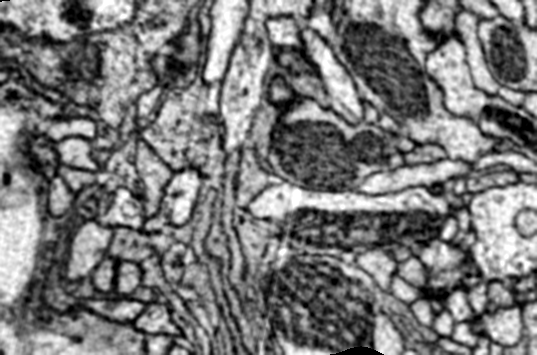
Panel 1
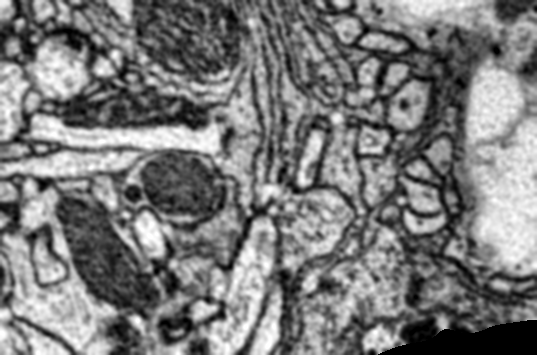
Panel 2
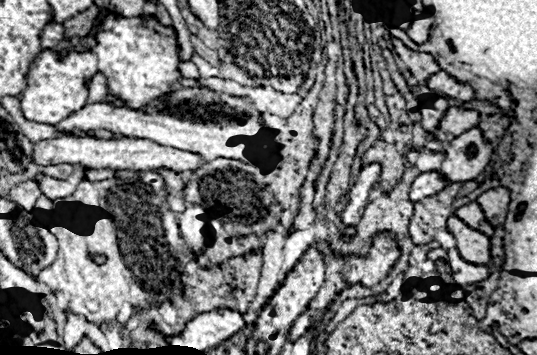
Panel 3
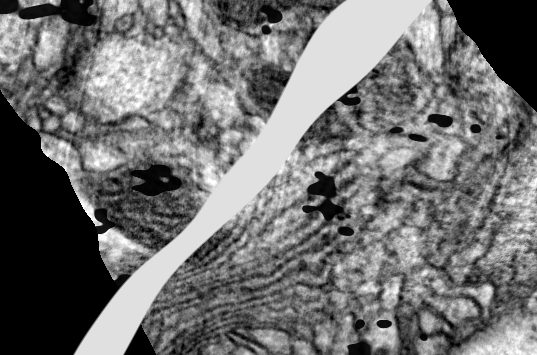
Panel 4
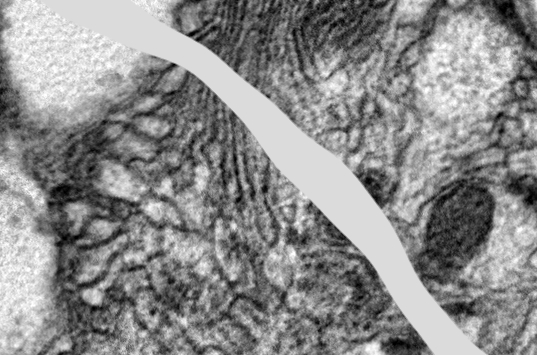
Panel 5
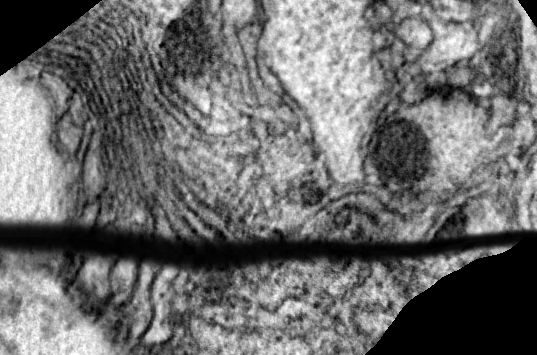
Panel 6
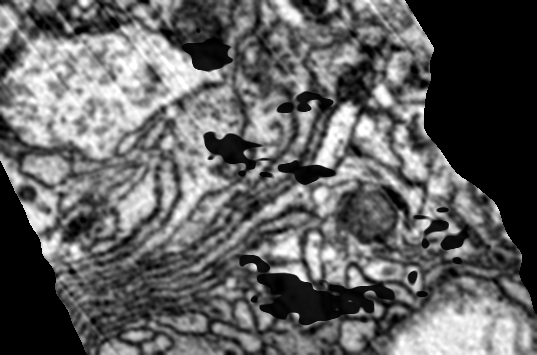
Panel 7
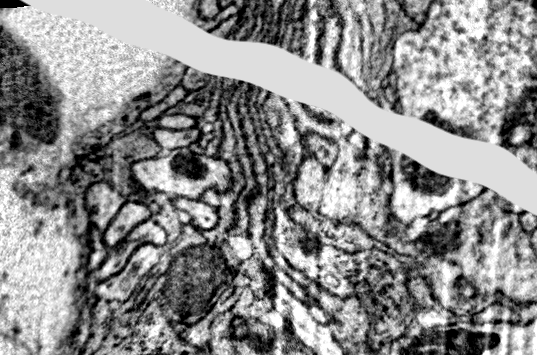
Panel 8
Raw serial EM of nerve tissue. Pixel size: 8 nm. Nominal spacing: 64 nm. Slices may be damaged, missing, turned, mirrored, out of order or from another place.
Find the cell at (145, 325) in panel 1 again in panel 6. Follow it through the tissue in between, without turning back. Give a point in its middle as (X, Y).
(94, 177)

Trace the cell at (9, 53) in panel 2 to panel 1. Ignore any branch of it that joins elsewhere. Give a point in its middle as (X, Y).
(502, 297)

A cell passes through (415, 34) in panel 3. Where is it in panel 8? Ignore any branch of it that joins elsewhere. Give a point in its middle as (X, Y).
(208, 2)

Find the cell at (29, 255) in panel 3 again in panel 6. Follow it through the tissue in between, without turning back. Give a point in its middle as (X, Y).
(501, 64)

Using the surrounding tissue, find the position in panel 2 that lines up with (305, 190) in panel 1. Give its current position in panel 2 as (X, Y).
(200, 151)

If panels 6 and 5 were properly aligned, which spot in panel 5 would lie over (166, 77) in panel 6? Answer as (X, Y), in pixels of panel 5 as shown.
(316, 20)

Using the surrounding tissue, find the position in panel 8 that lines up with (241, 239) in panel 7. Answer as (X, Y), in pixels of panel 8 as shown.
(237, 157)

